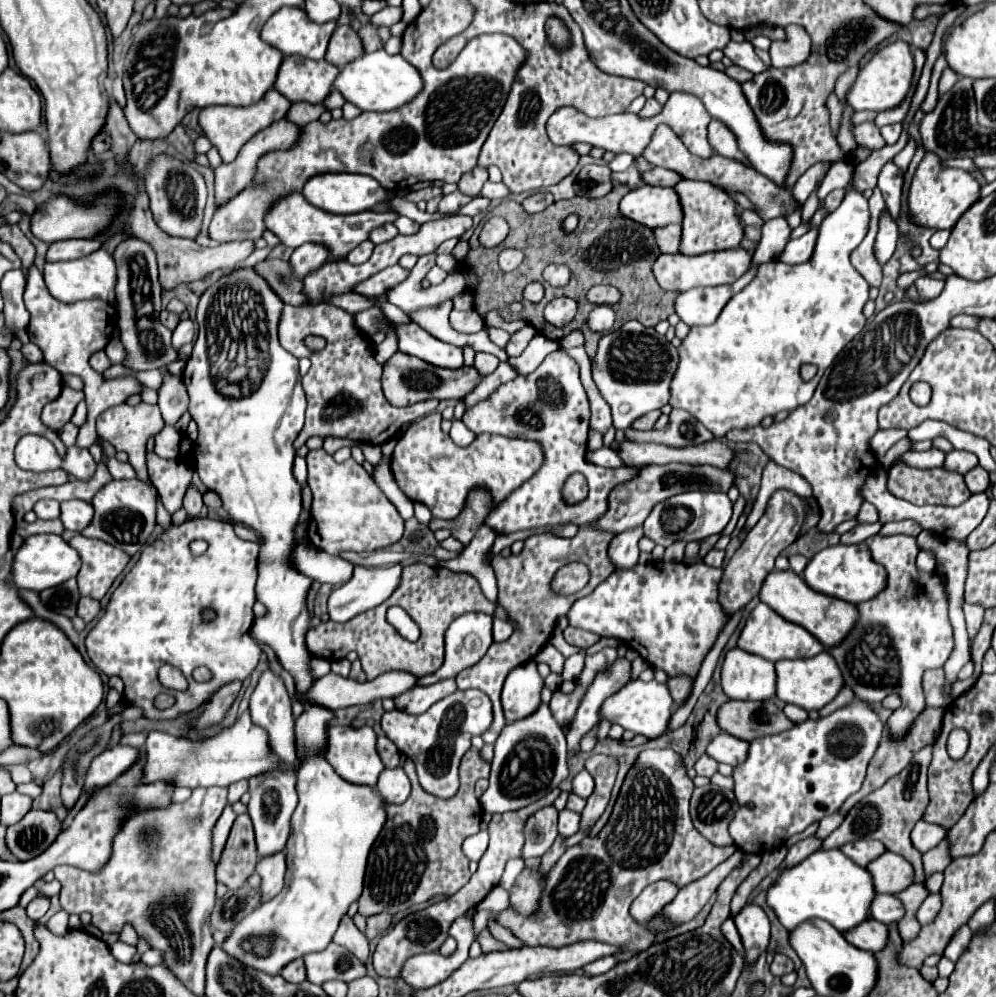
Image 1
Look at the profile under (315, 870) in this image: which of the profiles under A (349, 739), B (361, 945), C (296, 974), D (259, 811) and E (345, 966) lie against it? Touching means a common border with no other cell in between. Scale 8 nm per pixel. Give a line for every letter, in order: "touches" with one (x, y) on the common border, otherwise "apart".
A: touches (334, 769)
B: touches (337, 927)
C: touches (289, 962)
D: touches (293, 812)
E: touches (317, 951)

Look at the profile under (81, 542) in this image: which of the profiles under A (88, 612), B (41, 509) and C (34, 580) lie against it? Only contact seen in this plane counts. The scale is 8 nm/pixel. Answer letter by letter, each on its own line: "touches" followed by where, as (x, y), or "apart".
A: touches (91, 597)
B: apart
C: touches (78, 556)

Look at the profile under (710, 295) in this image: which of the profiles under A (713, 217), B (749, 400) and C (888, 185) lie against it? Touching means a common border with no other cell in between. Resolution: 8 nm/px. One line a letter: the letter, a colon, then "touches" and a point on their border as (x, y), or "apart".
A: apart
B: touches (727, 302)
C: apart

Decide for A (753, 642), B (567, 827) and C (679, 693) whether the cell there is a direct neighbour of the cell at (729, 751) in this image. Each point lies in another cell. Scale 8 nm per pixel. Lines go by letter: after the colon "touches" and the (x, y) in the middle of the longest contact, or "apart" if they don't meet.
A: apart
B: apart
C: apart

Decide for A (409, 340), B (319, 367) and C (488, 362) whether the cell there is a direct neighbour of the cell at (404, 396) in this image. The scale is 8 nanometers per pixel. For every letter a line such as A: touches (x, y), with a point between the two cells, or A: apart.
A: touches (427, 362)
B: touches (400, 406)
C: touches (477, 371)

